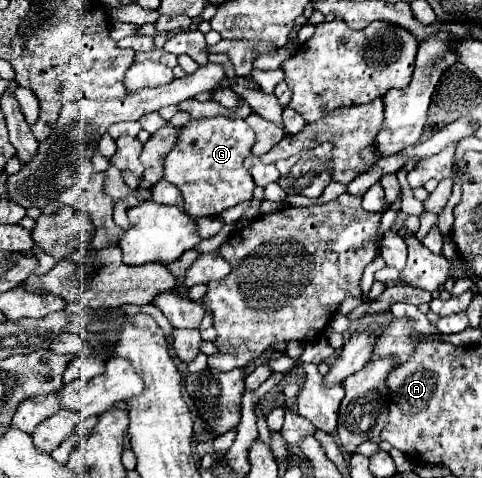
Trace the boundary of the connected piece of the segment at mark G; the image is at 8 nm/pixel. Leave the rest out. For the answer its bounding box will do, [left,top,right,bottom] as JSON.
[165,116,255,216]

